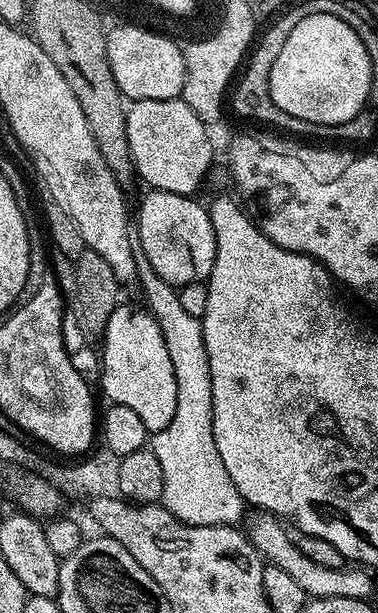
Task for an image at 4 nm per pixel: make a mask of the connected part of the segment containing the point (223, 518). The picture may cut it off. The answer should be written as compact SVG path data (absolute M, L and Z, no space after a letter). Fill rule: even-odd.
M141 247L133 249L136 283L141 284L141 292L145 295L144 307L152 312L159 330L163 334L163 342L167 342L167 355L171 357L171 370L175 370L175 415L171 422L163 426L163 430L152 433L151 447L155 458L159 458L159 466L163 466L163 494L160 503L176 520L191 526L215 526L216 524L232 525L247 511L245 500L239 494L235 482L231 482L231 474L227 474L227 466L223 466L223 458L219 458L219 450L215 446L213 433L213 391L211 390L211 366L207 358L205 335L201 329L201 320L187 314L187 309L179 302L179 294L172 284L163 282L159 274L155 274L155 266L147 262L147 254Z

